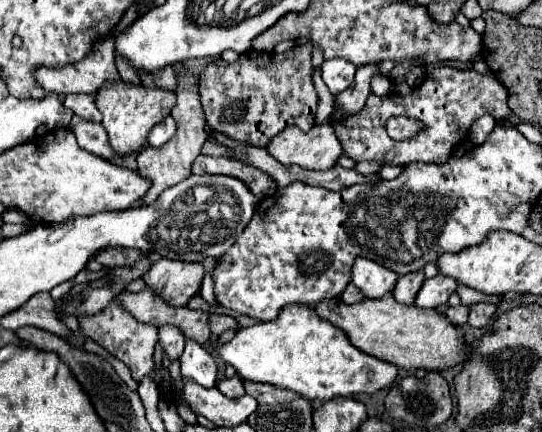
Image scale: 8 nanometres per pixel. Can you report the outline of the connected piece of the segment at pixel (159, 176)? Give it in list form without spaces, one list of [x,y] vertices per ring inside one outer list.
[[[177,67],[177,81],[179,81],[179,89],[177,89],[177,105],[173,107],[171,115],[175,117],[177,121],[177,135],[163,147],[145,147],[139,155],[137,155],[137,171],[139,175],[147,177],[151,181],[151,189],[147,191],[147,195],[143,197],[143,203],[145,205],[151,205],[151,201],[155,201],[155,197],[159,197],[159,193],[163,193],[165,189],[177,185],[179,181],[187,179],[193,175],[191,171],[191,165],[193,161],[197,159],[197,155],[201,155],[201,147],[207,139],[207,133],[205,133],[205,117],[203,117],[203,109],[201,109],[201,103],[199,103],[199,89],[197,89],[197,79],[185,71],[183,67]]]

